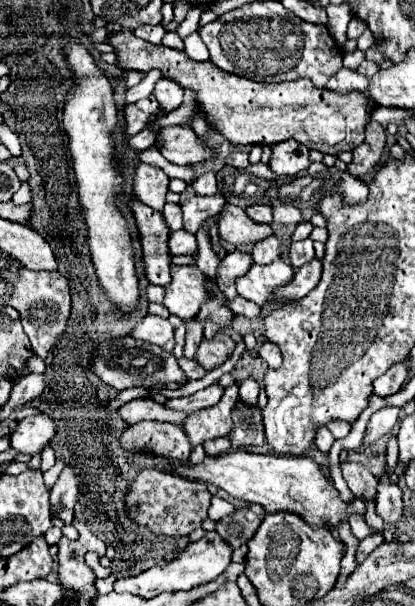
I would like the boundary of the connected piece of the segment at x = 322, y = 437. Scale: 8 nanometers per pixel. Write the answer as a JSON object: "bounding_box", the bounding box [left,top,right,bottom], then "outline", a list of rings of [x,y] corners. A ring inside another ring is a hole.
{"bounding_box":[315,426,335,454],"outline":[[[325,426],[319,428],[319,432],[317,432],[317,436],[315,436],[315,444],[317,444],[317,448],[319,448],[323,454],[329,454],[329,448],[333,446],[333,442],[335,442],[333,434],[331,434]]]}

